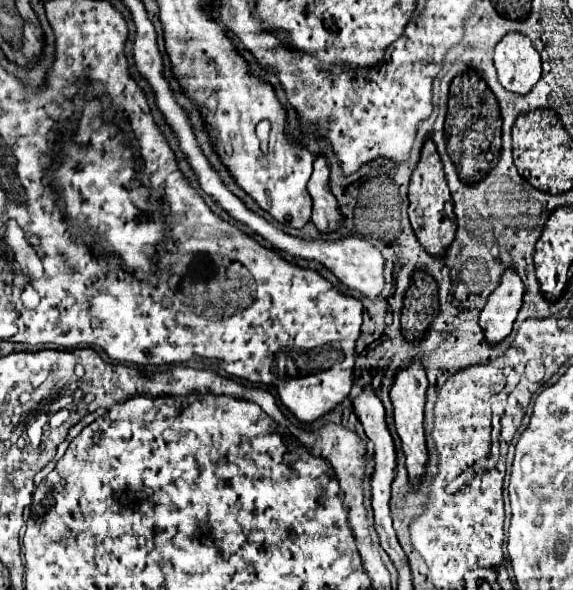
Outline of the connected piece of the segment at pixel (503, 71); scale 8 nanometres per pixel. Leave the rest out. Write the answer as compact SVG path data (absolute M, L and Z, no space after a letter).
M506 34L494 50L494 66L498 82L514 94L528 94L542 76L540 54L530 38L522 34Z

